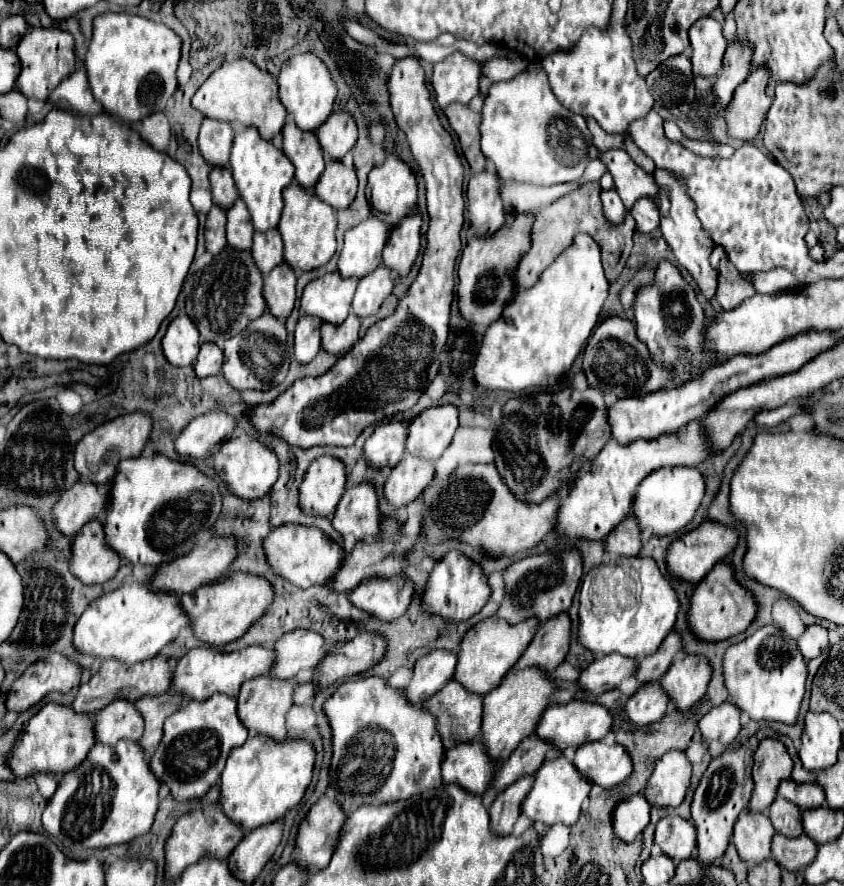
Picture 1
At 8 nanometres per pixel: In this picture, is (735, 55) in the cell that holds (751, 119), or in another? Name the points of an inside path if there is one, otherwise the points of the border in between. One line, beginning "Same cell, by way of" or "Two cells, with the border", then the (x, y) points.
Two cells, with the border (723, 111), (732, 101), (736, 88), (744, 83), (744, 80), (748, 78), (754, 68)

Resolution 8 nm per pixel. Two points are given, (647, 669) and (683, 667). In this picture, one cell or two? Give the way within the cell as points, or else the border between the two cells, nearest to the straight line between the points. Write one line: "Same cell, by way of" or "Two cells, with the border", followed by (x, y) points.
Two cells, with the border (659, 682), (660, 678), (668, 671), (668, 668), (671, 668), (673, 661), (682, 653)

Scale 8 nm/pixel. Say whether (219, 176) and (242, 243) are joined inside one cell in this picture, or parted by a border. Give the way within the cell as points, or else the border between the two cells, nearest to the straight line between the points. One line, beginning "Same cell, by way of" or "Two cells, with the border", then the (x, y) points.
Two cells, with the border (225, 210), (229, 210), (239, 197)

